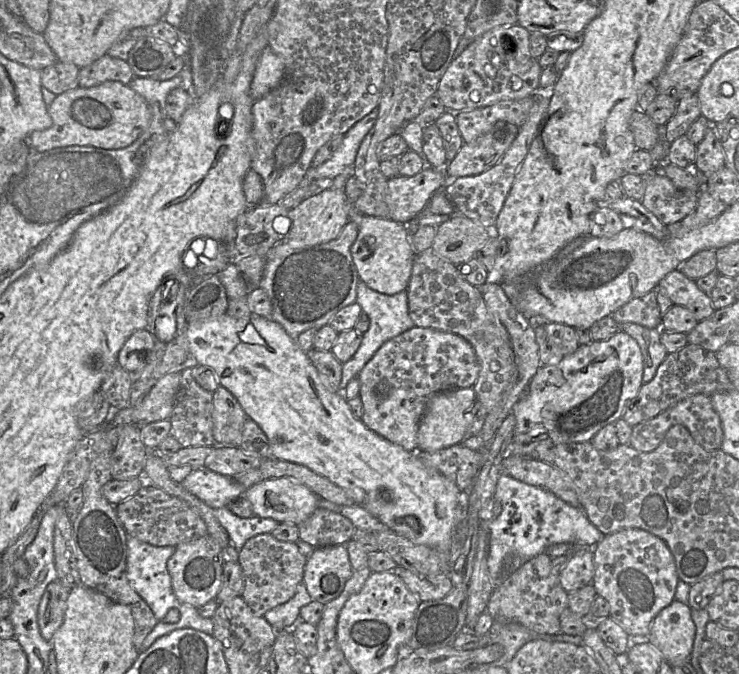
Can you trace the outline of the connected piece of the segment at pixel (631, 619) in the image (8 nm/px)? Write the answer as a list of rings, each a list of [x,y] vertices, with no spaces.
[[[626,528],[604,535],[593,547],[595,573],[592,584],[597,595],[609,604],[610,615],[633,640],[647,640],[649,627],[658,613],[675,600],[679,581],[675,559],[667,544],[659,537],[638,528]]]

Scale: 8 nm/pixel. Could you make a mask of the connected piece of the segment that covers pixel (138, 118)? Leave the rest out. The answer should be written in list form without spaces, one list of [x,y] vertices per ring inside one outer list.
[[[106,81],[100,85],[66,91],[57,95],[48,106],[52,125],[45,130],[33,131],[26,139],[29,148],[45,152],[54,148],[67,146],[94,146],[104,149],[122,149],[130,146],[148,128],[152,113],[147,101],[128,85],[118,81]]]

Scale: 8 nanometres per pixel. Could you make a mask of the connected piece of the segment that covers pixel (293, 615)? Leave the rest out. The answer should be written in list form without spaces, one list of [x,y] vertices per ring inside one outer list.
[[[302,580],[297,585],[294,595],[288,601],[268,610],[264,617],[275,631],[291,631],[292,627],[300,621],[299,613],[301,607],[312,600]]]

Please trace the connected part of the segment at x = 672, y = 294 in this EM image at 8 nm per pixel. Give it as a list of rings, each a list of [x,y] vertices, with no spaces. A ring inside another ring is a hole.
[[[679,269],[668,273],[657,289],[663,289],[673,304],[691,311],[698,323],[711,317],[716,311],[710,296],[697,286],[695,280],[685,276]]]

